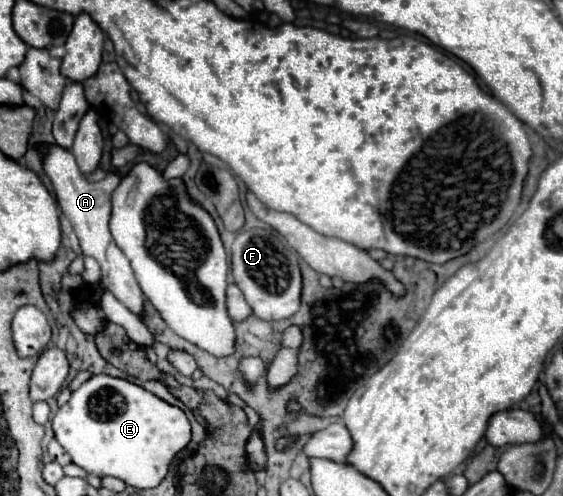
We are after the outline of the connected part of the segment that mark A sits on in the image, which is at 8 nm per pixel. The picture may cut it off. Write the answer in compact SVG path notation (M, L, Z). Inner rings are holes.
M45 144L43 148L43 170L49 176L57 204L63 212L63 216L73 224L73 230L81 242L81 250L85 256L93 256L101 266L101 286L107 288L121 304L125 304L133 314L143 316L143 292L133 276L131 264L127 256L119 250L115 244L111 232L109 232L109 220L111 220L111 194L119 184L119 176L109 172L105 180L101 182L89 182L83 178L81 170L77 168L77 162L71 154L71 150L61 148L57 144Z

